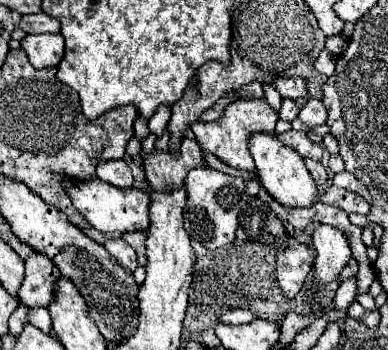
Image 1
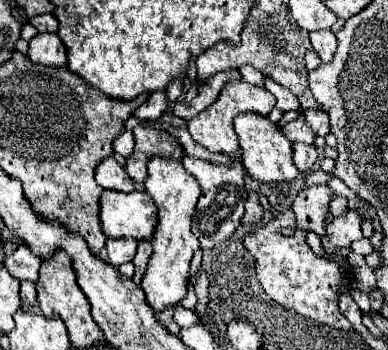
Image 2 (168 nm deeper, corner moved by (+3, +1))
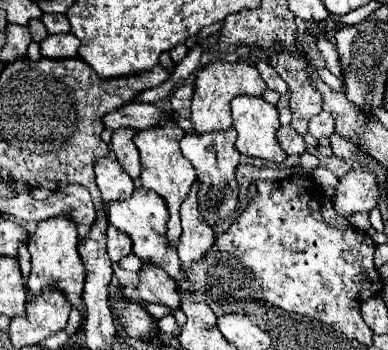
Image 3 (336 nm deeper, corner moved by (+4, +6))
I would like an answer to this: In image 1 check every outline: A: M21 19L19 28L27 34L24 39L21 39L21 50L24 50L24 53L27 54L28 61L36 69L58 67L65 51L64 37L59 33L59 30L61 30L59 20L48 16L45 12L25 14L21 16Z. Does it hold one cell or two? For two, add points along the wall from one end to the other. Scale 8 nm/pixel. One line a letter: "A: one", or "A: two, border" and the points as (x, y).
A: two, border (58, 33), (37, 32), (27, 34)

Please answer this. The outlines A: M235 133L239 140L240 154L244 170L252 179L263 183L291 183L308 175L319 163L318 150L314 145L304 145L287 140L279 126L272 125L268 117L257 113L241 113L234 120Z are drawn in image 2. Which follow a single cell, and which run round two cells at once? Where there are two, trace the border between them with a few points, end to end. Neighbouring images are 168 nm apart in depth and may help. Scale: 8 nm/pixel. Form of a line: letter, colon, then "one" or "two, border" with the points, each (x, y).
A: two, border (292, 144), (294, 165), (303, 175)

